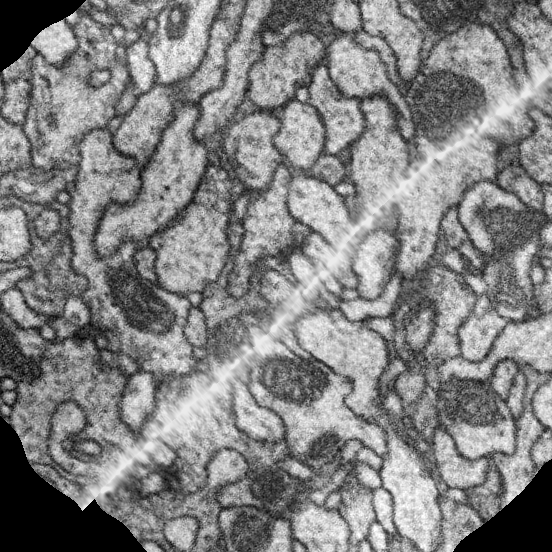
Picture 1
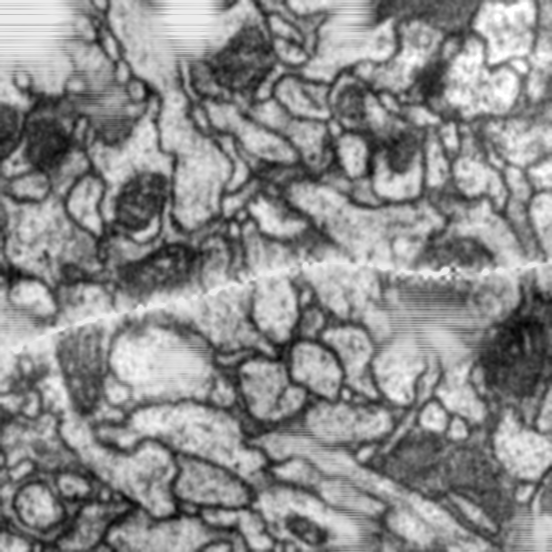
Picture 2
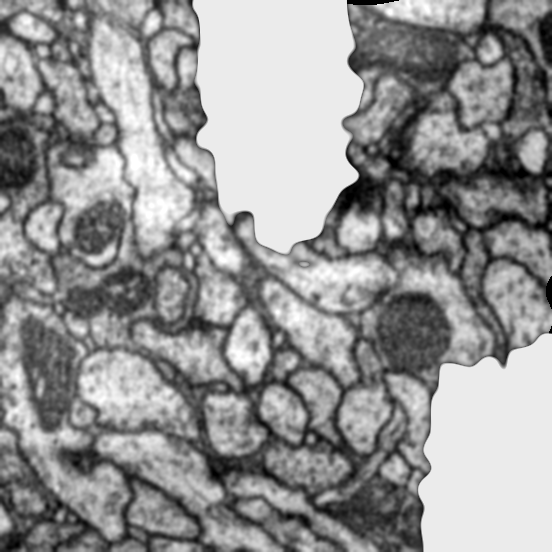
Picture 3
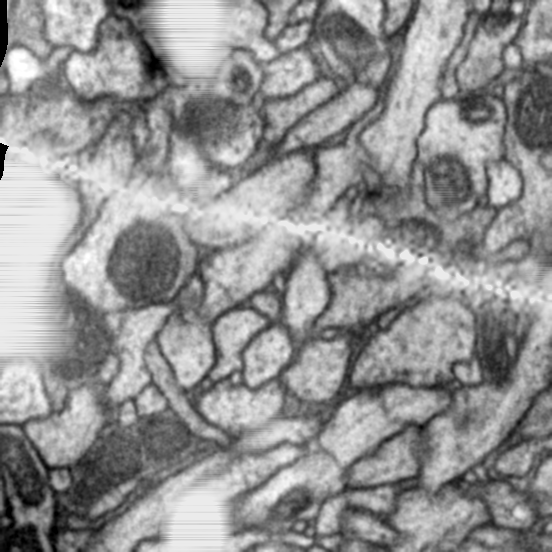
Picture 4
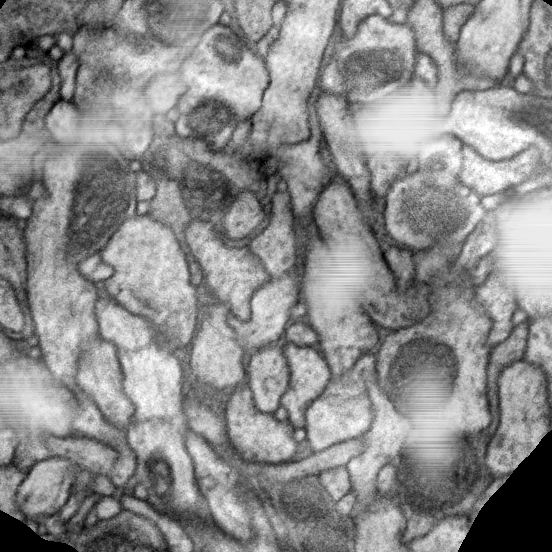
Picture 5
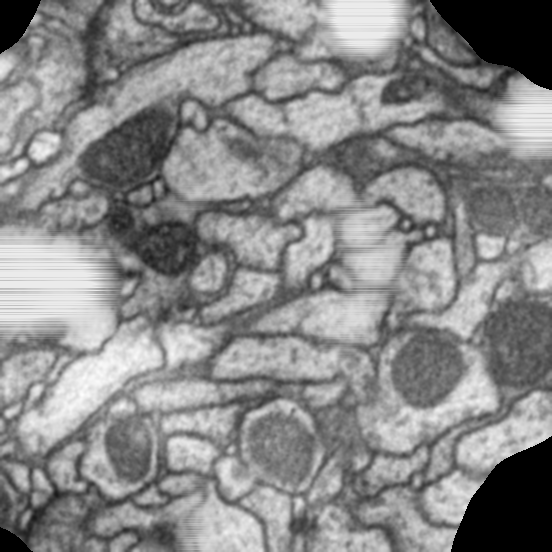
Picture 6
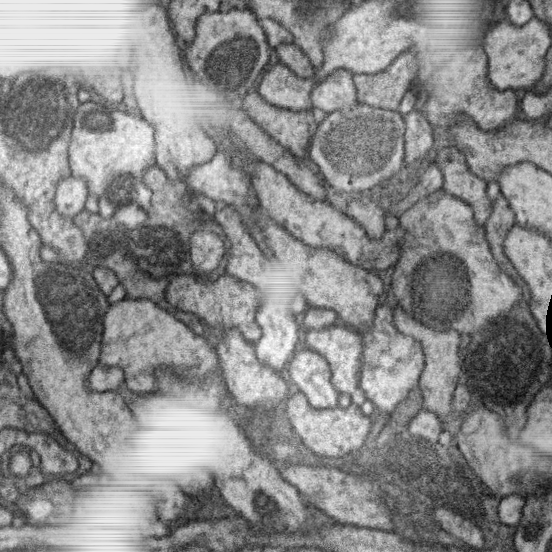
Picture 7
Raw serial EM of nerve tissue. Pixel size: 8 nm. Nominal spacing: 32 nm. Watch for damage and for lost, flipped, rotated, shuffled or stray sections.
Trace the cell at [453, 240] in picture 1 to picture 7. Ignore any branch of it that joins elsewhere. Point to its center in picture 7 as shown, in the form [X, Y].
[365, 213]

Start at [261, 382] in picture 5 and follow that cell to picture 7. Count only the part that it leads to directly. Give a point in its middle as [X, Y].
[308, 370]

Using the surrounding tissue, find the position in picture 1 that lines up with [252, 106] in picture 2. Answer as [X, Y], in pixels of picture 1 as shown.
[438, 364]

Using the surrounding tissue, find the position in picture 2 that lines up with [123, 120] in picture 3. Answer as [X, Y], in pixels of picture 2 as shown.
[154, 92]

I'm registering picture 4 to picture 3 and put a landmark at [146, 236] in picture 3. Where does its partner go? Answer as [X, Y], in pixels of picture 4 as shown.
[400, 184]

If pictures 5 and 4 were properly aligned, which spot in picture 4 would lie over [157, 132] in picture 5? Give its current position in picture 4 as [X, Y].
[484, 223]

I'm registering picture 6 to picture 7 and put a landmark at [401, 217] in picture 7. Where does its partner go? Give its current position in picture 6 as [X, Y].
[355, 408]

